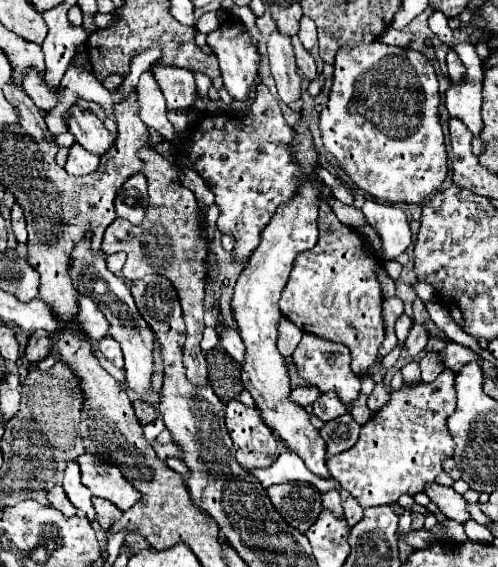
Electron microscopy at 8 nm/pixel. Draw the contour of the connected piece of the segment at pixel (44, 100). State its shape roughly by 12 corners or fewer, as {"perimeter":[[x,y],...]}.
{"perimeter":[[27,70],[23,88],[39,104],[51,110],[59,104],[59,88],[49,86],[45,74]]}

